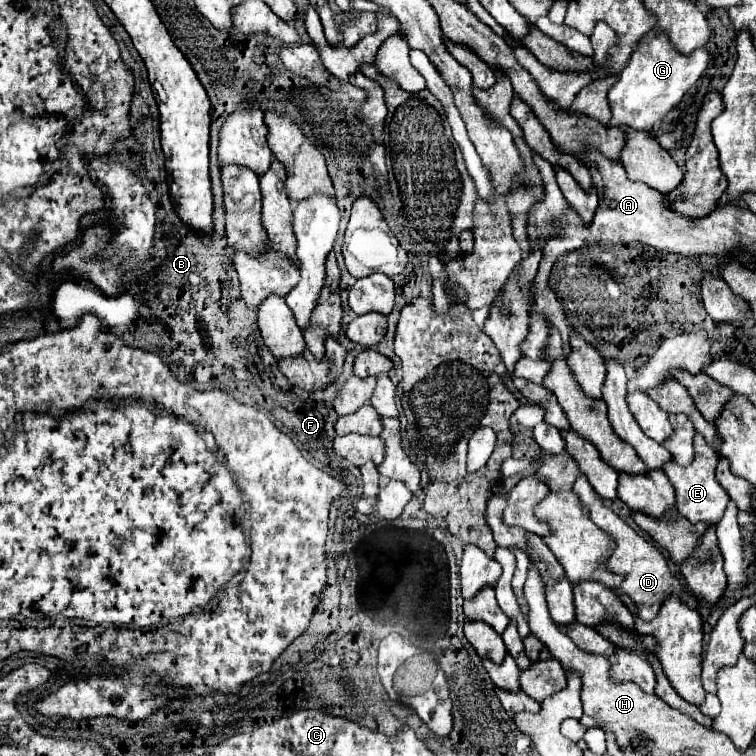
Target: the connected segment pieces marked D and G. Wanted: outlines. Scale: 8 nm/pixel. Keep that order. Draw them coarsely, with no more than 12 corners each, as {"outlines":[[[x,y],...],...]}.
{"outlines":[[[580,472],[572,492],[616,544],[606,568],[614,590],[648,608],[682,591],[662,552],[602,504]],[[646,34],[608,90],[612,126],[650,132],[708,66]]]}

